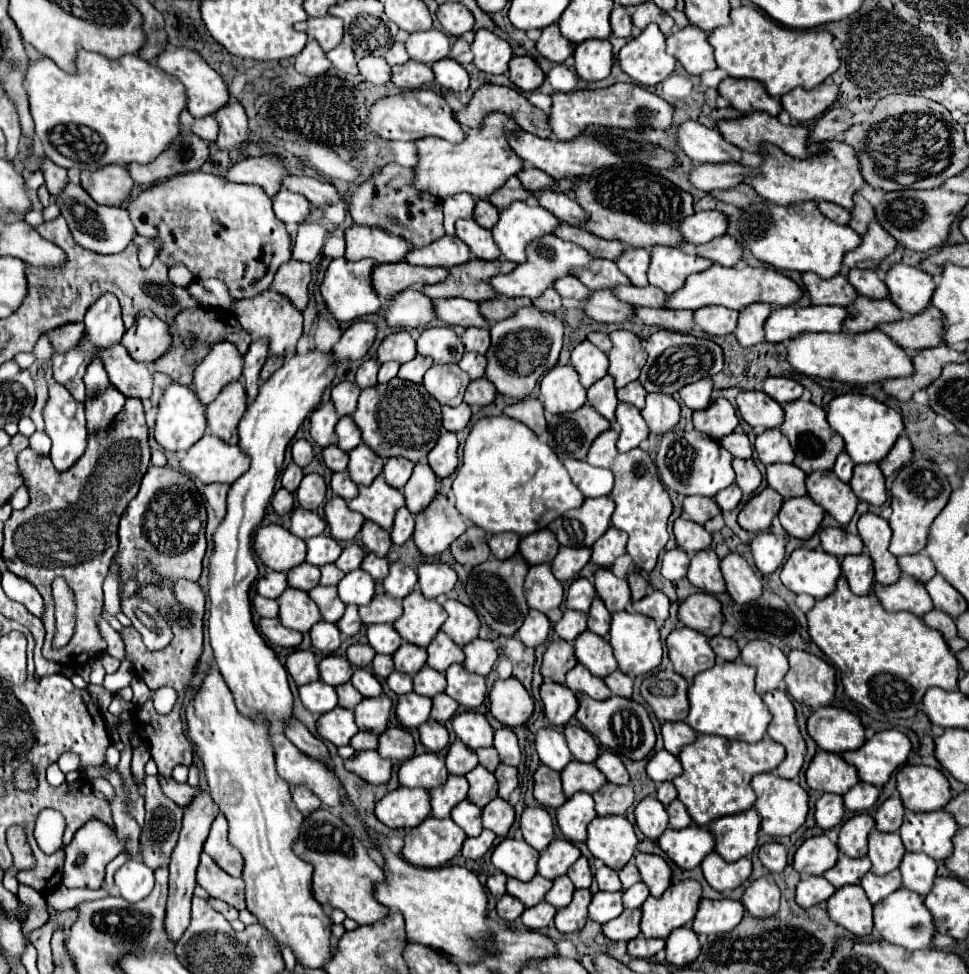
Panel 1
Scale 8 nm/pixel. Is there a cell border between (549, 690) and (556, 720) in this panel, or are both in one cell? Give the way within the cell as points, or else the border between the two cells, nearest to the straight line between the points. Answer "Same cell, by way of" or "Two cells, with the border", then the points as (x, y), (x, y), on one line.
Same cell, by way of (550, 699), (554, 720)

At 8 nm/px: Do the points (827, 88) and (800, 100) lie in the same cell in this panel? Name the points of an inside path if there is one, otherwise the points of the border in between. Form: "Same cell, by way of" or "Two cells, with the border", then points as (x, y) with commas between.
Same cell, by way of (813, 93)

